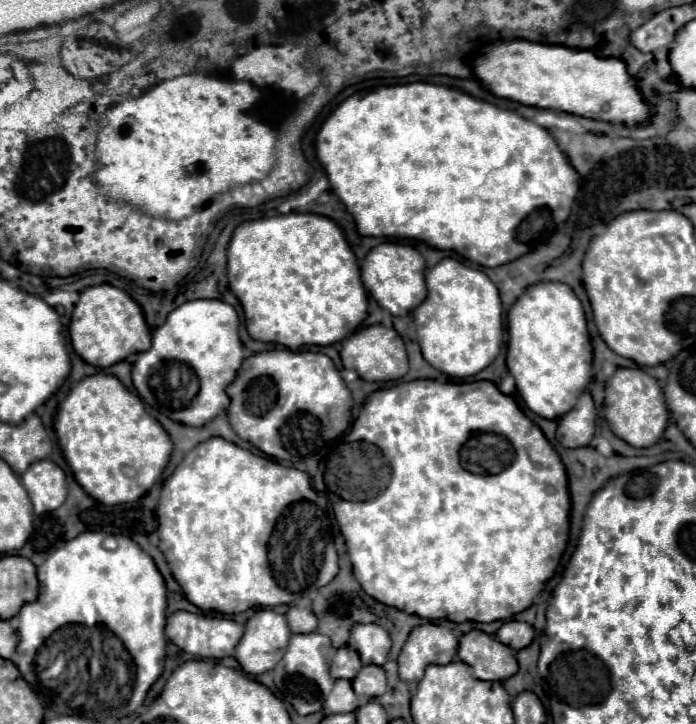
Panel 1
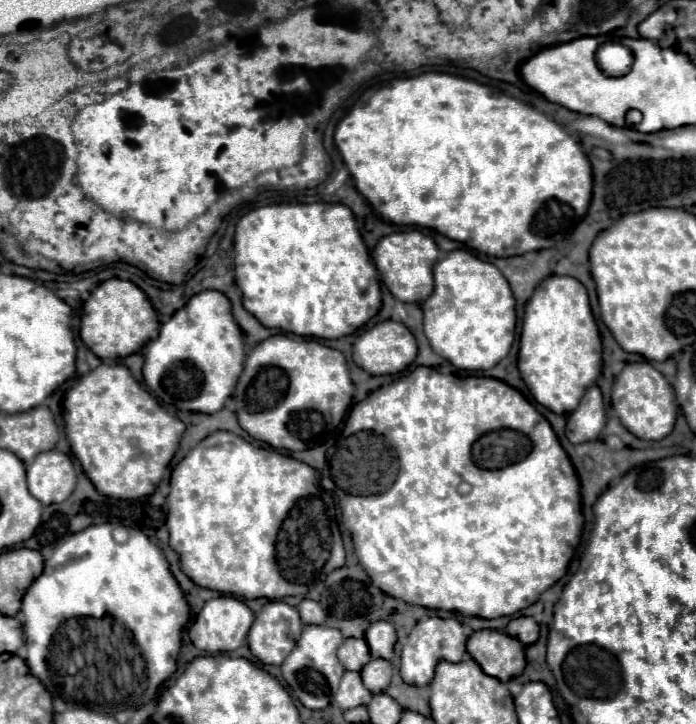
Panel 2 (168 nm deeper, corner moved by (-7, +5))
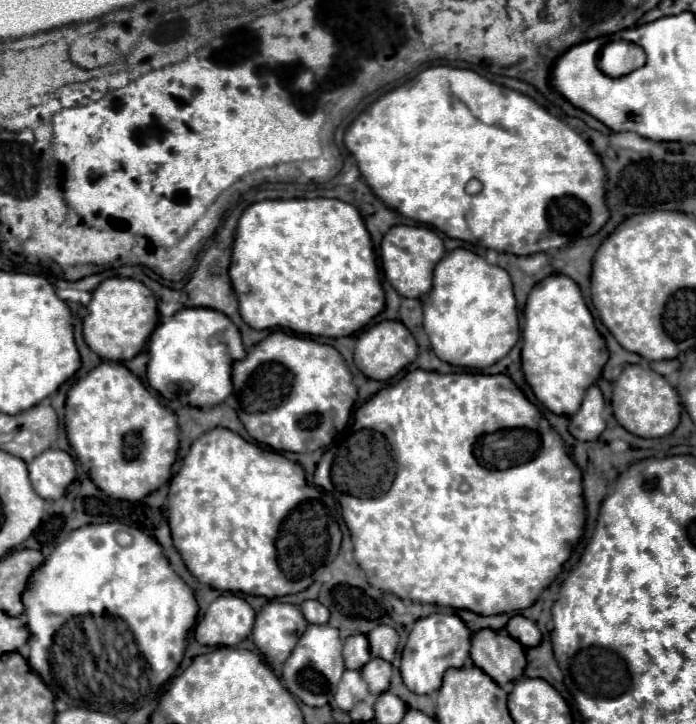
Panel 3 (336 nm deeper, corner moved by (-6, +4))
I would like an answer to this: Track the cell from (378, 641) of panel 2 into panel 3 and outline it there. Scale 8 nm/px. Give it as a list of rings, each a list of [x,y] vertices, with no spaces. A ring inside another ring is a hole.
[[[378,625],[376,629],[372,629],[372,633],[368,633],[368,641],[372,657],[380,657],[386,661],[394,659],[398,647],[398,633],[390,625]]]

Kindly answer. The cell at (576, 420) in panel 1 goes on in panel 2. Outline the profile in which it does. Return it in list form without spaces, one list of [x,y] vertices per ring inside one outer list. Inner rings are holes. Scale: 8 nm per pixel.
[[[591,386],[581,398],[579,408],[571,412],[567,418],[567,438],[573,444],[597,440],[603,426],[605,426],[605,410],[601,390],[597,386]]]

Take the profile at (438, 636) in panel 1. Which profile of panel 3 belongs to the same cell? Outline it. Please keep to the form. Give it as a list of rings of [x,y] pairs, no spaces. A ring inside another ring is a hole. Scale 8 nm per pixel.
[[[432,613],[424,619],[418,619],[402,649],[400,673],[402,673],[404,685],[418,695],[440,689],[444,671],[450,667],[464,665],[470,651],[470,637],[472,637],[472,631],[464,625],[464,621],[458,615]]]

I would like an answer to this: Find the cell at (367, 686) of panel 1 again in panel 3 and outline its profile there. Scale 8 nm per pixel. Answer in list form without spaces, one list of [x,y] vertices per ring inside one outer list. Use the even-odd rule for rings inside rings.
[[[370,659],[364,669],[360,669],[364,681],[368,683],[368,689],[372,695],[380,695],[388,689],[390,685],[390,675],[392,675],[392,665],[384,659]]]

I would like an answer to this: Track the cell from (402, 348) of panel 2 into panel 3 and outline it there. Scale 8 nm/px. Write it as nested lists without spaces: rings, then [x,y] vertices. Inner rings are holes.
[[[380,321],[358,335],[354,349],[354,363],[366,377],[386,381],[394,377],[398,371],[402,371],[408,363],[412,363],[416,359],[416,353],[418,353],[416,339],[400,321]]]

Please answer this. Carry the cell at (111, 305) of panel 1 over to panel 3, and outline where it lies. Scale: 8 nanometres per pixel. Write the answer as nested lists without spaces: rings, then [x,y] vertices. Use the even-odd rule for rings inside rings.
[[[112,277],[102,281],[92,293],[88,315],[84,319],[84,341],[102,359],[128,361],[142,351],[156,325],[158,309],[152,291],[140,281]]]

